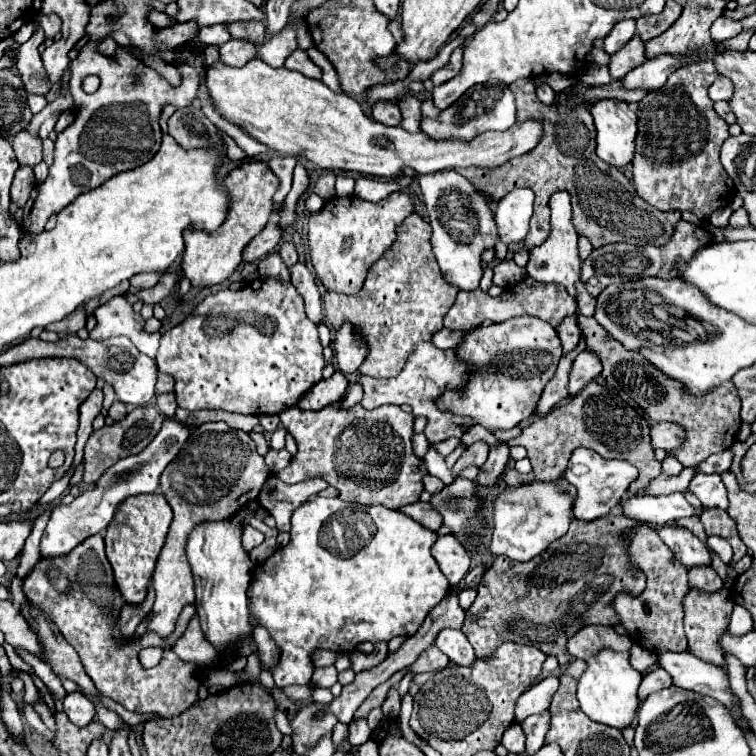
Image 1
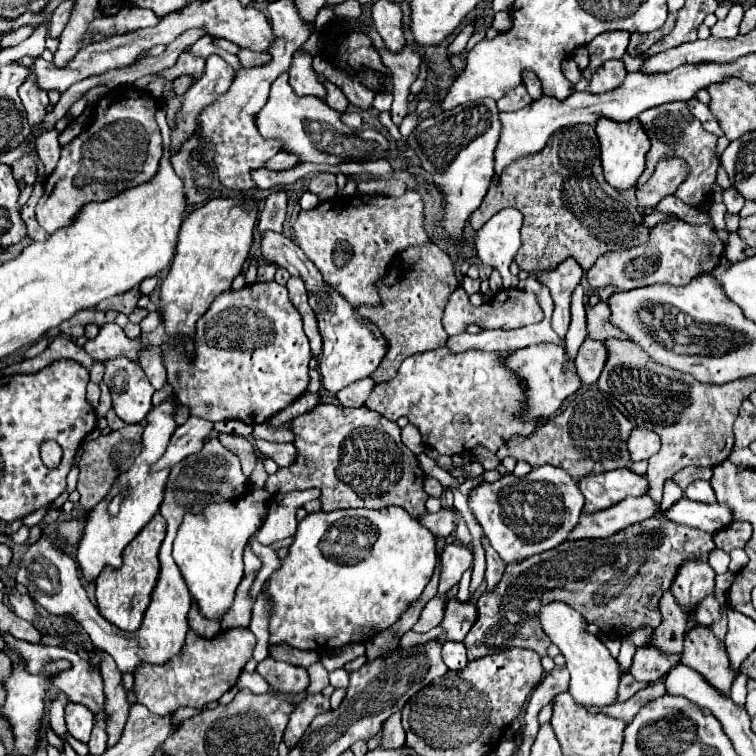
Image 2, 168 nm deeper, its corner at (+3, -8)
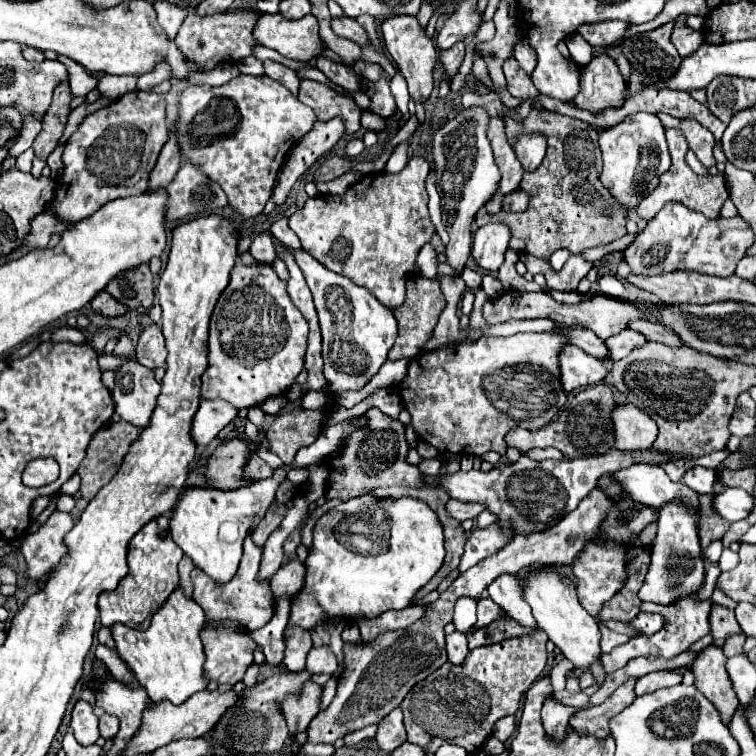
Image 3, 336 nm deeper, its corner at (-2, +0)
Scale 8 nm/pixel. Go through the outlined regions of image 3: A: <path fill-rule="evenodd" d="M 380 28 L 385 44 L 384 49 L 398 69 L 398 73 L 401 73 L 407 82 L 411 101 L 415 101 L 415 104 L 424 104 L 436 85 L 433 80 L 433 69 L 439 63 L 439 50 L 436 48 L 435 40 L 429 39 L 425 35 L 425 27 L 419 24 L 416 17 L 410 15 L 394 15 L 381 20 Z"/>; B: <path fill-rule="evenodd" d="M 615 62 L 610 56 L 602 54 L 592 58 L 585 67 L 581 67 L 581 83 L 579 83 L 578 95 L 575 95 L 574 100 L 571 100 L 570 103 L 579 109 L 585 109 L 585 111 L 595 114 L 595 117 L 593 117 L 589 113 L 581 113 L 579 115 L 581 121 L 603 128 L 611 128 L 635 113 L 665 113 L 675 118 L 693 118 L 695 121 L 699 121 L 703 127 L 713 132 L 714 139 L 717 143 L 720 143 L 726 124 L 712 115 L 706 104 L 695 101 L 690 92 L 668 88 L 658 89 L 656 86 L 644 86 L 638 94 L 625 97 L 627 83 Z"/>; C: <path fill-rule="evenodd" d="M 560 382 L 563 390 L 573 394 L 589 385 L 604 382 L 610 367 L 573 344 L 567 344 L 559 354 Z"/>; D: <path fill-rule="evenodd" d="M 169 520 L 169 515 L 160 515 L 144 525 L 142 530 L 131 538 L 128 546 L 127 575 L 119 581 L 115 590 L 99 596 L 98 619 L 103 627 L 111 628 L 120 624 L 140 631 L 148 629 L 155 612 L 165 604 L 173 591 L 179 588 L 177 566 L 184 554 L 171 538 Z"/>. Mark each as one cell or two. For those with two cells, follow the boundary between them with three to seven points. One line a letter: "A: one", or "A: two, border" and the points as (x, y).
A: one
B: two, border (625, 97), (619, 107), (610, 107), (595, 115)
C: one
D: one

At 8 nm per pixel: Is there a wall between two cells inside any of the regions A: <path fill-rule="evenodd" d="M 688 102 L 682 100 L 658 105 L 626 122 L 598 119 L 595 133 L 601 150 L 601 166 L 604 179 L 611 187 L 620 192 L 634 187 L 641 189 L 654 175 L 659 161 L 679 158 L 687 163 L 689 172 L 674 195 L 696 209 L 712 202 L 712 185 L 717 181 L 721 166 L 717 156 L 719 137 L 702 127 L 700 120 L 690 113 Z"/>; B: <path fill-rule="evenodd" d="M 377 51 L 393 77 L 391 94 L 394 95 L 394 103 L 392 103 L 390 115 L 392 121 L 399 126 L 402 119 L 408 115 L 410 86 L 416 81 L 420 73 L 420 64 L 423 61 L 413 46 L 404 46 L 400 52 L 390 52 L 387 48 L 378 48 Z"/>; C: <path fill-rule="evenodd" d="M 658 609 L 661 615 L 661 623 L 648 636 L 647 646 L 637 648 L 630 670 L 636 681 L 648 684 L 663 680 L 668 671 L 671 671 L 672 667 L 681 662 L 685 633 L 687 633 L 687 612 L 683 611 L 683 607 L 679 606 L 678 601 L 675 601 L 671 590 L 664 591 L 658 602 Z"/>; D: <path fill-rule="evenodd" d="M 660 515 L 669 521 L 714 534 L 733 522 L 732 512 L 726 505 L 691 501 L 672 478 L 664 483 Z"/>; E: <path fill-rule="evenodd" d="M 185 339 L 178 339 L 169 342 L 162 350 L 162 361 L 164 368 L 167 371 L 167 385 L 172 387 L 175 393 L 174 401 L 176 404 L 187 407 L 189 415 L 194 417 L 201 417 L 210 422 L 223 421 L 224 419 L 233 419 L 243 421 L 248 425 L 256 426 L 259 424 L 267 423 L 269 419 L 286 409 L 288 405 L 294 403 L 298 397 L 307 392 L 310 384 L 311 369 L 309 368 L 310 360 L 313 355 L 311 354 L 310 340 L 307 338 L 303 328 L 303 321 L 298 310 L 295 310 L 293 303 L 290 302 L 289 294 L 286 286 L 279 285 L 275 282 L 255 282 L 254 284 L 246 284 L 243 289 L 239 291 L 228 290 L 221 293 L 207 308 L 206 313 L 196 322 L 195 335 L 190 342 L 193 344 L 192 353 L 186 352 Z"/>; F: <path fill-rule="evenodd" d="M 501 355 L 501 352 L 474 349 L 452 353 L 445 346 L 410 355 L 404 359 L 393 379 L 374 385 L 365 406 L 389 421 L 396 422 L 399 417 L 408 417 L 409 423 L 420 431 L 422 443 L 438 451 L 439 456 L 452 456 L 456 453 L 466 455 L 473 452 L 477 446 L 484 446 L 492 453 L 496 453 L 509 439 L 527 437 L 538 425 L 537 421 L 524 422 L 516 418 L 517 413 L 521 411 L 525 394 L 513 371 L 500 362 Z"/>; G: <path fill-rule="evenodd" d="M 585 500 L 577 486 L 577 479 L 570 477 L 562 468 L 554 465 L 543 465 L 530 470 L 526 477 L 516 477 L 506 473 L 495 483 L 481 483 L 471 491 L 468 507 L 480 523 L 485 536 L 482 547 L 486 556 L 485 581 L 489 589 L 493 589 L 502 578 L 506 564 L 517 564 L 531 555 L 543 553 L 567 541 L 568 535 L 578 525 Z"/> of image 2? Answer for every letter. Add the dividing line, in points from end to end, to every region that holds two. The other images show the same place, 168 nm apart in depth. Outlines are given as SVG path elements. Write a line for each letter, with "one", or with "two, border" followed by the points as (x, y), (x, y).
A: two, border (638, 118), (650, 143), (644, 155), (644, 169), (637, 179), (635, 186)
B: one
C: two, border (647, 646), (651, 645), (666, 654), (680, 655)
D: two, border (684, 496), (672, 505), (661, 514)
E: one
F: one
G: two, border (486, 536), (491, 547), (507, 563)

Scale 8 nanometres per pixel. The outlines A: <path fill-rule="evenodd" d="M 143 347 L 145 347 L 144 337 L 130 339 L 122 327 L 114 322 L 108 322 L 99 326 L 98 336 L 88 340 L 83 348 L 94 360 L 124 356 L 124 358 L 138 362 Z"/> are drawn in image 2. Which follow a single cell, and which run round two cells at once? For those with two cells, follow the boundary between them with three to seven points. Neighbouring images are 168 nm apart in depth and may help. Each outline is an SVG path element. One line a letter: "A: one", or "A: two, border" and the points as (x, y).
A: one

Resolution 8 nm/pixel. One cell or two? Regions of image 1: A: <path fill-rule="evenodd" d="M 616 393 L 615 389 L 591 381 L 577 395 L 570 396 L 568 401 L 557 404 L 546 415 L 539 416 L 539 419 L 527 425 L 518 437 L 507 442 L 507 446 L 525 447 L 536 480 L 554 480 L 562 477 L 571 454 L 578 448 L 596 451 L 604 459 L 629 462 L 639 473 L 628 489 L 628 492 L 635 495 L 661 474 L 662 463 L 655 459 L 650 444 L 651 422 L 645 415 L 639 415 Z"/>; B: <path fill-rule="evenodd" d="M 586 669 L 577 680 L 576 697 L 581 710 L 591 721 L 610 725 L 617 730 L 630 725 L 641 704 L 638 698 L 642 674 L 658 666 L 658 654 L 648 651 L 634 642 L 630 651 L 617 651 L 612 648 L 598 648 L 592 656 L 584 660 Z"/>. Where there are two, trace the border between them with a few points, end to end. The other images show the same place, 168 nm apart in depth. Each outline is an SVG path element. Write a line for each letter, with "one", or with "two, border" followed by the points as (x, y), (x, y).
A: one
B: two, border (628, 652), (630, 663), (642, 673)

